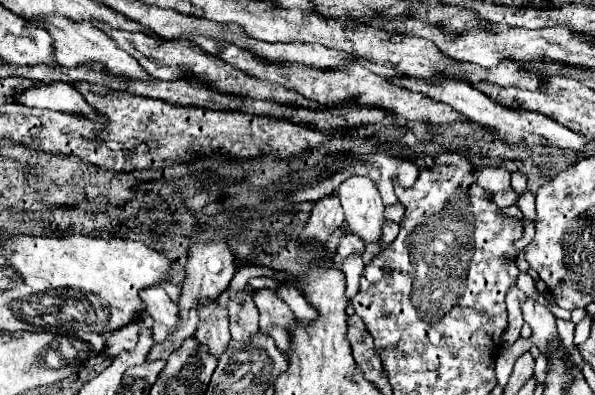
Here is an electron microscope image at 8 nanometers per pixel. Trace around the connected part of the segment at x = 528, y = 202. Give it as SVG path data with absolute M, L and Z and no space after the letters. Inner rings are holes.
M528 189L523 193L523 196L519 198L518 207L522 210L524 216L528 217L530 220L534 221L536 217L536 205L535 205L535 195Z

